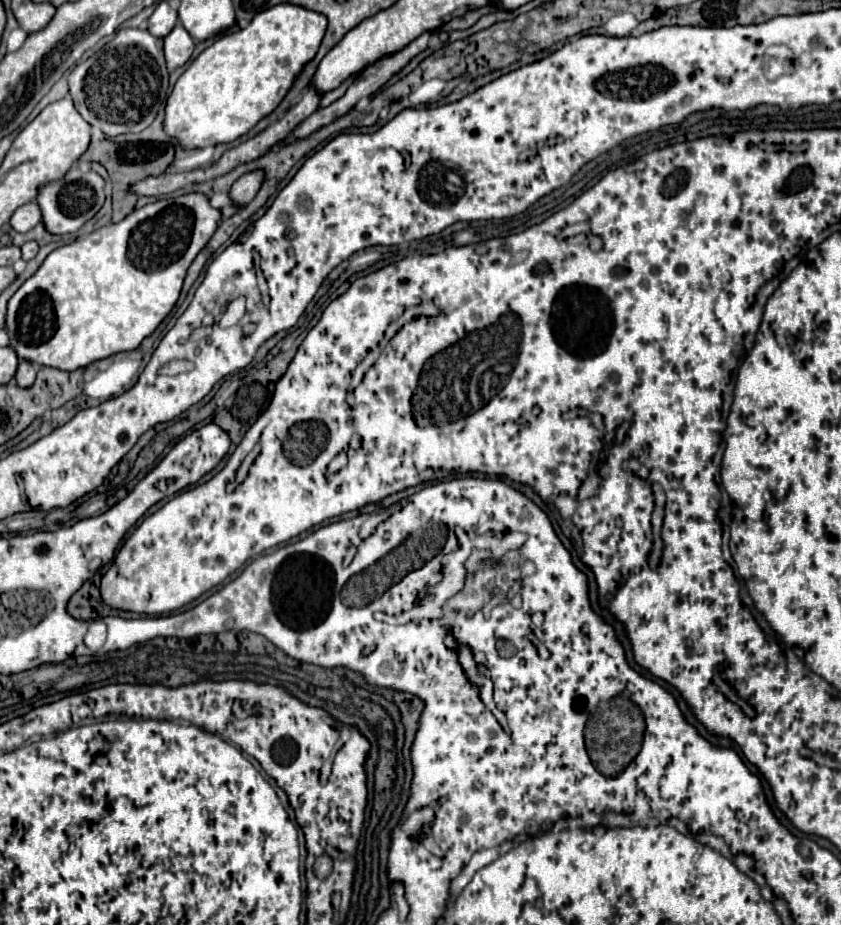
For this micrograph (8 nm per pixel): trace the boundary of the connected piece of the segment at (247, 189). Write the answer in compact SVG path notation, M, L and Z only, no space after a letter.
M250 172L250 174L244 174L242 178L238 178L230 190L232 204L238 208L244 208L254 198L254 194L258 192L262 178L264 178L262 172Z

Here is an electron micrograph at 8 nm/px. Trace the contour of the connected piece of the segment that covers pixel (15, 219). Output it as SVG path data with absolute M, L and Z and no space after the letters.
M28 202L24 206L20 206L14 216L10 218L10 226L16 230L16 232L28 232L32 230L38 222L42 220L42 212L38 210L38 204L36 202Z

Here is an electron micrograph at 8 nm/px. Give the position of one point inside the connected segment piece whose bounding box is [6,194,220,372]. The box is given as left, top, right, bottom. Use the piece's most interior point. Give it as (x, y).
(103, 294)

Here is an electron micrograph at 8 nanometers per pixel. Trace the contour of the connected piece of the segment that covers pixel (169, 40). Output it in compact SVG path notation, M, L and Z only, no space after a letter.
M178 22L174 30L164 38L164 54L168 70L176 70L184 66L194 52L194 40L186 32L186 28Z

